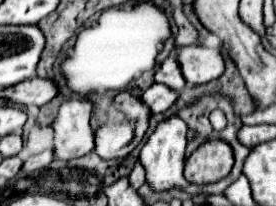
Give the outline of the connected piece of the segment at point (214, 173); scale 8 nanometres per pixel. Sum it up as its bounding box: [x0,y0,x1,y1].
[185,140,233,184]

